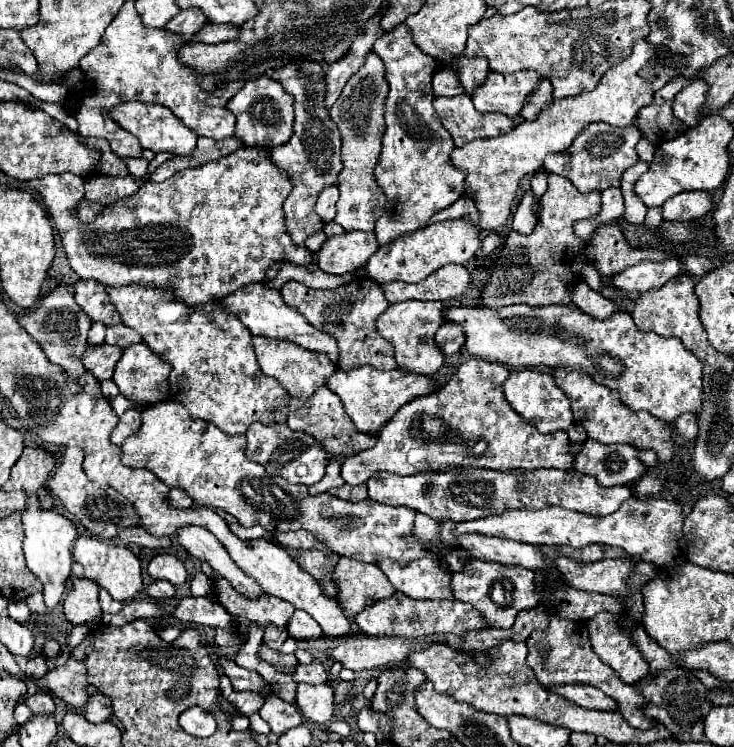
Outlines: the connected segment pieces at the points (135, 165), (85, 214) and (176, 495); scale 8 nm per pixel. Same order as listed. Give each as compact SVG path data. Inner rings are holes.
M127 158L125 160L127 168L129 168L129 174L131 178L137 182L137 184L143 184L145 178L147 178L147 170L149 170L149 162L145 158Z
M81 200L77 204L77 218L83 222L83 224L91 224L95 222L95 218L101 214L105 206L99 204L99 202L89 202L89 200Z
M173 488L169 496L171 496L171 504L175 508L189 508L189 506L193 506L193 498L187 496L187 492L183 492L179 488Z

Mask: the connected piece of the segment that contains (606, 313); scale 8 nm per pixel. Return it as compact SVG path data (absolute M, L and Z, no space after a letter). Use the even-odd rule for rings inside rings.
M581 282L577 288L573 288L571 296L573 296L573 302L575 302L581 310L585 310L587 314L597 316L597 318L609 318L611 312L615 314L615 312L621 310L621 308L617 306L617 302L611 302L611 300L603 298L599 292L591 290L591 288L589 288L587 284L583 284L583 282Z

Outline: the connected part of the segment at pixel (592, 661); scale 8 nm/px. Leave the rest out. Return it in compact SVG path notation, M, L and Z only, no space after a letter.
M555 616L555 618L551 618L551 624L547 630L537 630L537 632L533 632L533 636L529 636L527 646L529 646L527 664L533 668L537 680L545 688L557 686L557 684L589 684L589 686L603 690L613 700L617 700L621 714L625 716L625 720L631 726L635 726L639 730L649 730L657 724L655 720L649 720L643 714L643 706L647 704L643 694L635 686L621 682L617 672L609 664L603 664L599 660L599 656L593 652L585 622L575 622L575 620Z

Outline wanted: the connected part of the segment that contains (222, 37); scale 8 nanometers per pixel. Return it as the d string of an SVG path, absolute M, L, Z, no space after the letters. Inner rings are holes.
M205 24L199 30L199 36L195 36L195 40L199 38L199 42L205 42L205 44L219 44L219 42L237 38L237 32L239 28L229 28L223 24Z

